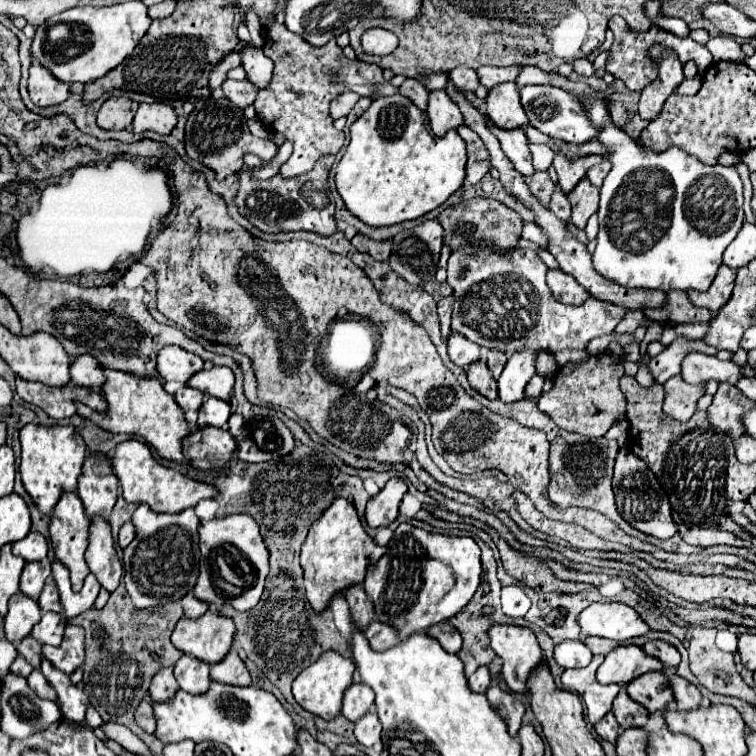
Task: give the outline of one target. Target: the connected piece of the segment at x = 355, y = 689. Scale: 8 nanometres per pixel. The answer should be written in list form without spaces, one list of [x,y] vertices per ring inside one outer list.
[[[351,684],[347,694],[343,694],[343,706],[341,706],[341,714],[351,720],[357,722],[363,714],[367,714],[375,704],[375,692],[365,686],[365,684]]]

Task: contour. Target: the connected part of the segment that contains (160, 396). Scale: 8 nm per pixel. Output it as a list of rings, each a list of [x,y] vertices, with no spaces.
[[[105,370],[105,376],[107,376],[107,382],[103,386],[103,396],[109,404],[109,410],[105,414],[99,414],[87,408],[85,404],[77,404],[77,414],[95,422],[107,432],[113,432],[113,434],[123,432],[123,434],[141,436],[151,448],[157,450],[157,454],[163,460],[189,464],[183,456],[181,444],[191,434],[191,428],[187,426],[183,418],[183,410],[173,402],[173,396],[169,396],[163,390],[161,382],[157,378],[137,378],[133,374],[125,374],[119,370]]]

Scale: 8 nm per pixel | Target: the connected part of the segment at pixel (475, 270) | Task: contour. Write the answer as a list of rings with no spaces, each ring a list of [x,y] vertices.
[[[459,248],[451,252],[447,264],[447,284],[451,286],[455,296],[451,330],[483,348],[501,350],[507,356],[511,356],[515,350],[545,350],[545,352],[557,352],[563,348],[585,350],[591,338],[611,334],[615,326],[623,320],[625,310],[621,306],[599,302],[595,298],[587,298],[581,306],[561,304],[559,300],[555,300],[545,282],[547,270],[549,268],[539,258],[537,250],[531,248],[515,248],[509,252],[493,252],[493,250],[473,252],[473,248]]]

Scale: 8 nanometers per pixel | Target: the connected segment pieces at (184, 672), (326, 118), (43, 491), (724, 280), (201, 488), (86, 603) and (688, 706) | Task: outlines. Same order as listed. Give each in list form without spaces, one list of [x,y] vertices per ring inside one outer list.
[[[185,654],[175,664],[175,678],[179,682],[179,688],[183,688],[183,692],[205,694],[209,690],[209,684],[211,684],[209,664]]]
[[[273,22],[265,28],[265,46],[263,52],[273,60],[275,70],[271,84],[265,90],[257,90],[255,110],[257,118],[271,130],[283,134],[295,144],[291,158],[281,166],[281,176],[299,176],[311,170],[323,154],[337,154],[345,142],[343,131],[333,125],[329,114],[329,102],[341,92],[355,92],[359,96],[379,98],[397,94],[399,88],[387,82],[381,74],[381,68],[361,60],[349,60],[343,56],[335,40],[327,42],[323,48],[313,48],[299,34],[289,32],[283,24]]]
[[[27,424],[21,430],[19,440],[23,446],[19,464],[23,486],[39,512],[51,516],[61,494],[77,490],[77,478],[81,476],[81,466],[85,460],[85,442],[71,426],[45,428],[39,424]]]
[[[721,266],[719,272],[717,272],[717,278],[711,284],[711,288],[707,292],[691,290],[689,298],[695,306],[707,308],[715,314],[729,302],[731,292],[733,292],[733,282],[735,282],[735,270],[731,270],[727,266]]]
[[[125,440],[115,448],[115,454],[111,458],[111,466],[113,466],[113,474],[117,476],[119,484],[121,484],[121,492],[123,498],[127,502],[135,502],[135,504],[147,504],[153,512],[183,512],[185,508],[195,506],[197,502],[205,500],[205,498],[213,498],[217,494],[217,490],[209,484],[191,480],[187,476],[183,476],[181,472],[161,466],[153,456],[149,446],[145,446],[139,440]]]
[[[53,562],[53,578],[59,588],[65,618],[75,618],[77,614],[83,614],[85,610],[89,610],[95,604],[95,598],[101,590],[99,582],[93,578],[93,574],[89,574],[85,578],[81,592],[73,592],[71,582],[69,582],[69,570],[65,566],[61,566],[61,562]]]
[[[671,674],[669,680],[675,692],[677,710],[695,710],[695,706],[701,706],[701,694],[693,684],[689,684],[685,678],[679,678],[677,674]]]

